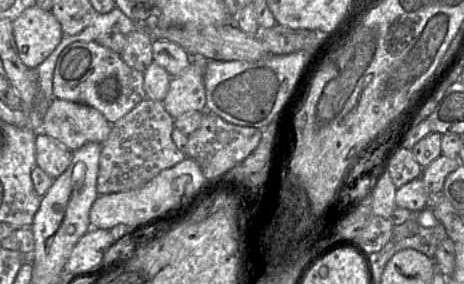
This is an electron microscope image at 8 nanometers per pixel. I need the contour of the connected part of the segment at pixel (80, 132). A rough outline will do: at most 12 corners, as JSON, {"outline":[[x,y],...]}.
{"outline":[[54,98],[41,132],[74,152],[111,126],[94,107]]}

